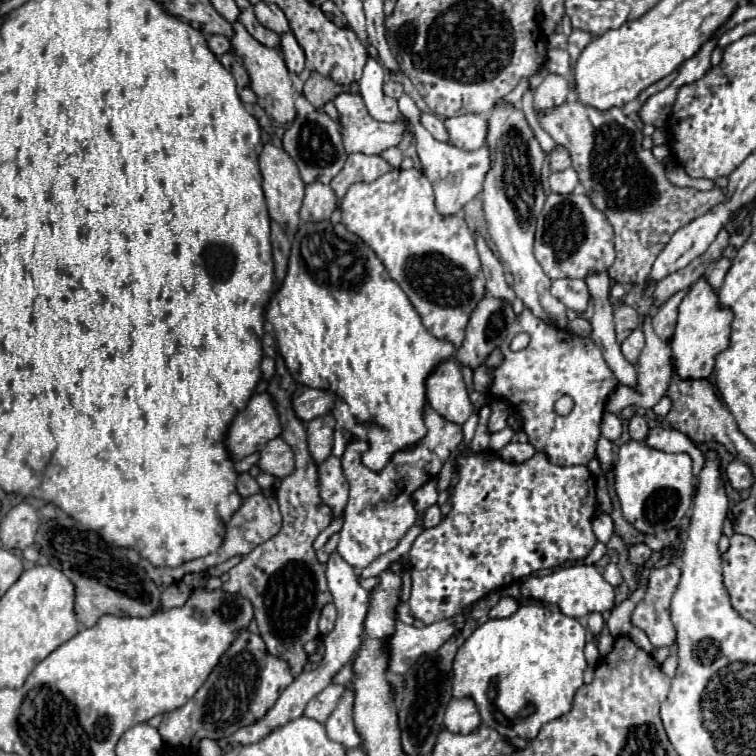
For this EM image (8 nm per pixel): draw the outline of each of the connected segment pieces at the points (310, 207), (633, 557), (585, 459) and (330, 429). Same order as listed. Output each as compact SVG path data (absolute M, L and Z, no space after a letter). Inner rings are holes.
M312 182L306 186L304 202L300 208L300 218L304 222L328 220L334 210L336 210L336 194L330 186L322 182Z
M642 542L640 544L632 544L628 548L628 562L636 564L636 566L642 566L650 558L650 554L652 554L652 550L646 544L642 544Z
M524 310L510 326L508 338L500 346L504 362L494 370L494 382L490 394L506 398L512 408L522 416L522 430L528 434L530 444L542 450L550 462L560 466L588 464L596 456L596 442L600 438L600 420L610 392L618 386L616 376L602 358L600 348L592 338L574 336L568 330L558 330L538 320L530 310ZM526 332L530 344L520 350L510 350L510 340L516 334ZM560 396L572 396L572 418L562 418L554 410L554 402Z
M330 412L324 414L324 416L318 416L318 418L314 418L306 424L308 448L310 448L310 454L314 456L316 464L324 462L332 454L334 426L336 426L336 420Z

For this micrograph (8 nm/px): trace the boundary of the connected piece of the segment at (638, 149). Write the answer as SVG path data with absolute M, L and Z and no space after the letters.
M570 92L564 106L544 110L538 122L556 144L568 148L572 168L578 172L586 194L592 204L606 214L614 228L616 262L608 268L608 274L618 284L644 284L652 262L668 244L672 234L726 200L720 188L700 192L670 184L662 162L658 162L650 150L640 146L640 128L626 118L620 108L600 112L580 104L574 92Z

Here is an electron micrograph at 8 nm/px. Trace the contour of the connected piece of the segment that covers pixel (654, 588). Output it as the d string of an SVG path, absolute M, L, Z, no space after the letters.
M670 562L650 572L646 596L632 614L632 624L646 632L654 648L670 648L676 642L676 628L670 620L670 600L680 580L680 568Z

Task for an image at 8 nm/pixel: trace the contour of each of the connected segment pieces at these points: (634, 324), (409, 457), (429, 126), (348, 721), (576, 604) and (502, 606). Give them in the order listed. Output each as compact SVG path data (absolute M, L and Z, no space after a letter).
M618 306L614 310L614 322L616 322L616 340L624 342L632 330L636 330L640 326L638 320L638 312L632 306Z
M424 406L424 422L428 430L426 436L414 448L396 452L380 472L372 472L362 464L362 454L368 450L368 442L352 438L342 454L344 476L350 482L350 498L344 508L344 526L340 530L338 554L354 568L364 568L378 556L396 548L400 538L418 518L418 512L412 504L412 492L438 476L450 452L462 442L462 426L448 422L436 414L432 406Z
M420 112L420 124L436 138L436 140L442 140L442 142L448 142L448 134L446 134L446 128L444 128L444 122L436 116L436 114L430 114L430 112Z
M348 688L340 698L336 710L330 714L328 722L324 724L328 738L344 744L346 748L356 748L362 742L352 720L352 708L354 708L354 692Z
M570 566L570 568L562 568L550 576L544 578L536 578L536 576L528 576L522 582L522 596L530 596L530 598L538 598L550 604L558 604L560 610L566 616L572 618L580 618L586 616L590 612L608 612L614 608L614 586L610 586L602 574L598 572L596 566Z
M502 596L500 602L490 610L488 618L508 618L508 616L512 616L518 610L518 606L520 606L520 602L516 598Z

